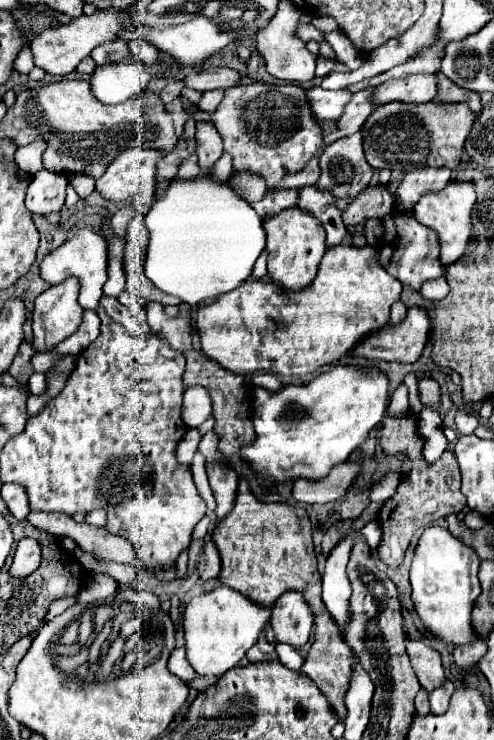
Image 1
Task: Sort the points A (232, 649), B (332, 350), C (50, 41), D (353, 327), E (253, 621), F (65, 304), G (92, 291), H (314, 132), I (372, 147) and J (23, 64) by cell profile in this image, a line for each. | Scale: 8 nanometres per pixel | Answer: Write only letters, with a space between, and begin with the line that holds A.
A E
B D
C
F
G
H
I
J

